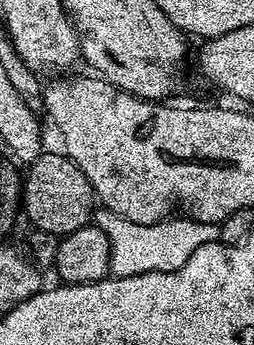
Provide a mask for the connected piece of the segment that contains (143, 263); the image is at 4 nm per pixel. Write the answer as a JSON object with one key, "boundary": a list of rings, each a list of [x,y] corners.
{"boundary":[[[107,210],[95,213],[94,223],[110,238],[112,276],[133,276],[147,272],[178,270],[198,250],[198,246],[219,241],[219,224],[207,224],[191,218],[169,218],[157,224],[135,224]]]}

